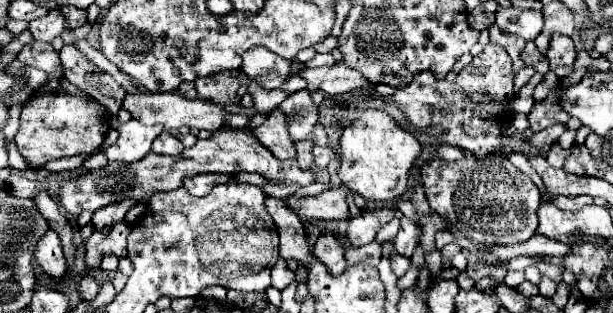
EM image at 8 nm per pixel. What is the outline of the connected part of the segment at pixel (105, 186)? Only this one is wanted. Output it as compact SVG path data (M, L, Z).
M225 127L223 131L211 133L209 139L199 139L197 145L193 145L191 149L185 149L177 157L165 157L165 155L157 155L151 151L147 157L143 157L135 163L109 161L107 167L91 169L79 177L61 181L59 201L67 213L77 217L83 211L97 211L105 205L119 203L125 199L141 201L145 197L151 197L153 193L171 191L181 185L183 177L191 177L191 175L199 175L199 173L235 173L235 171L257 171L273 181L283 181L287 185L315 183L313 173L299 169L295 159L291 159L291 161L275 159L271 155L271 151L255 139L251 129Z

